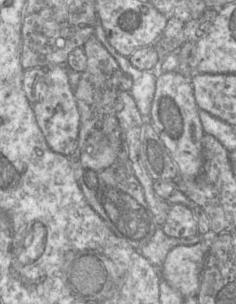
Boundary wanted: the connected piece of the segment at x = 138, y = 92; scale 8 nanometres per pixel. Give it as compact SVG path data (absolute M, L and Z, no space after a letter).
M98 17L95 25L95 35L117 61L121 70L132 77L133 85L129 93L143 118L150 120L151 104L155 93L156 79L159 74L150 70L137 69L131 64L128 57L119 54L108 42L101 20Z

